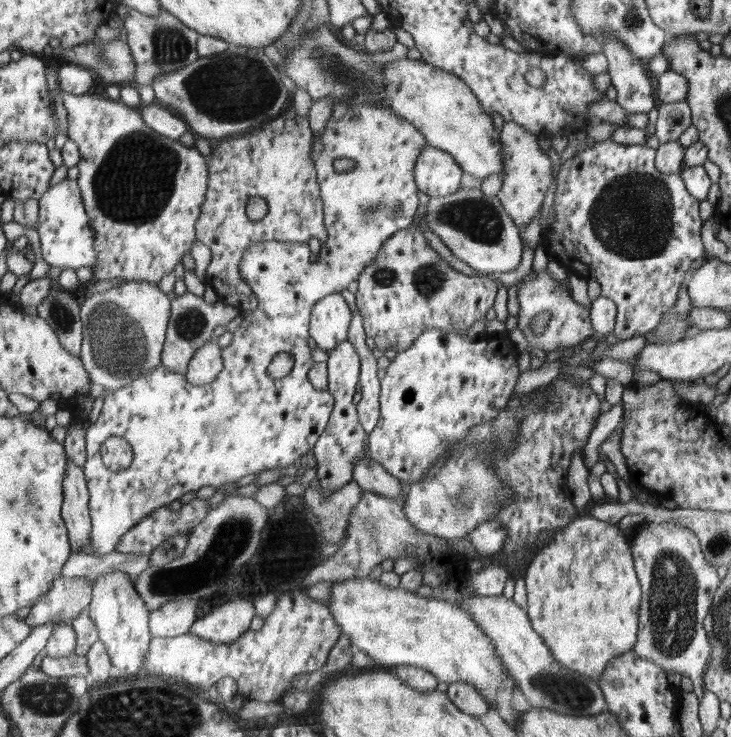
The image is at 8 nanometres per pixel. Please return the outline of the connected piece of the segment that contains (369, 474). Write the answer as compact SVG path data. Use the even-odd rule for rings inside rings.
M365 455L354 463L352 471L353 480L361 486L362 491L378 493L385 497L405 497L411 491L411 487L398 478L394 478L383 466Z

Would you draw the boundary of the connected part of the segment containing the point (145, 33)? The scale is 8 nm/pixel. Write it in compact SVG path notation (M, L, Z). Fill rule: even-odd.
M130 8L125 21L121 22L124 27L123 35L128 42L132 60L134 60L134 77L130 84L134 86L150 86L158 79L158 76L166 76L170 72L182 70L185 66L196 62L199 57L197 52L197 40L199 34L196 30L188 28L178 18L167 10L161 9L158 16L146 16L134 8Z

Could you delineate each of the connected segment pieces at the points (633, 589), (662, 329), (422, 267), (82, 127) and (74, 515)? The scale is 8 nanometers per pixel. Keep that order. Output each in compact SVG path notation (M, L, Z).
M576 517L572 522L564 526L550 536L545 543L540 545L531 556L530 565L526 568L526 591L528 591L528 608L529 619L532 621L532 626L538 634L549 645L550 652L556 659L566 668L570 668L572 672L579 672L584 676L589 676L598 679L604 672L606 664L618 656L624 654L628 650L633 650L636 644L637 633L639 630L638 614L641 606L641 584L638 581L637 573L635 572L632 550L630 548L630 538L615 524L604 522L595 517Z
M682 290L678 293L678 299L674 301L674 307L666 311L658 325L645 334L646 344L668 344L668 342L678 342L688 336L688 312L692 310L692 301L688 298L688 292Z
M414 226L404 231L396 232L386 240L381 252L358 278L358 291L355 293L357 310L362 314L364 332L366 336L374 339L375 346L384 350L404 352L424 331L429 329L442 329L466 335L474 322L482 320L486 312L492 308L496 300L498 284L488 278L486 274L472 276L454 269L440 254L430 247L421 230Z
M61 91L64 108L68 111L68 129L67 134L70 139L78 146L80 161L77 164L79 175L77 184L81 187L82 200L85 203L85 210L91 220L94 229L94 240L97 249L96 264L92 266L94 276L98 280L108 280L120 277L124 282L146 281L147 283L158 283L164 274L174 271L174 266L182 260L182 256L190 250L190 242L194 242L194 229L196 229L198 218L201 216L202 203L206 200L205 191L209 190L209 165L205 164L206 157L198 152L194 147L187 148L182 146L180 142L170 137L162 136L158 132L148 129L144 125L141 115L137 108L129 108L128 105L120 102L105 100L98 95L82 94L73 95L66 94Z
M68 458L64 472L61 514L74 552L81 552L82 546L90 544L89 490L83 468L76 466L72 458Z

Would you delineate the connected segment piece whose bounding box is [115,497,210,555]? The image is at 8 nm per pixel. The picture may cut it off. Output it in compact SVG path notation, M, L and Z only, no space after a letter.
M197 497L183 504L179 512L170 505L157 508L122 535L115 551L150 555L170 536L191 534L192 529L205 518L209 508L208 500Z

